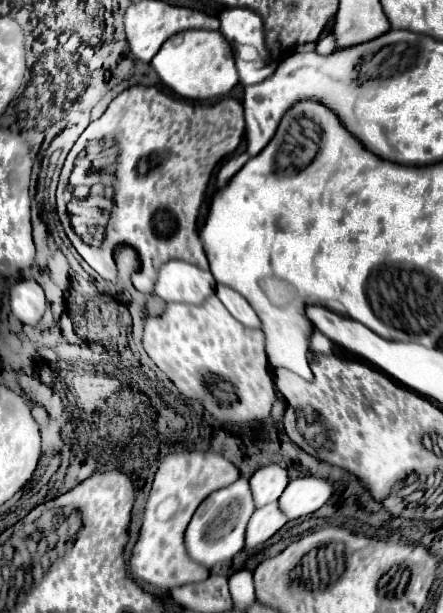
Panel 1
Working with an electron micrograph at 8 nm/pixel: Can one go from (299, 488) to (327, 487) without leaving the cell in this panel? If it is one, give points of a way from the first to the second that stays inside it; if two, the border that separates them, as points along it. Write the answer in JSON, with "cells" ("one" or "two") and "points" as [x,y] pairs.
{"cells":"one","points":[[313,488]]}

